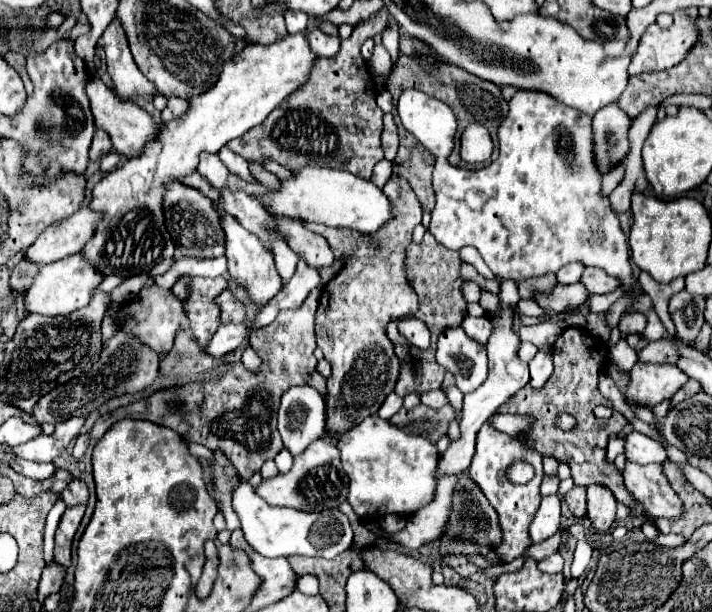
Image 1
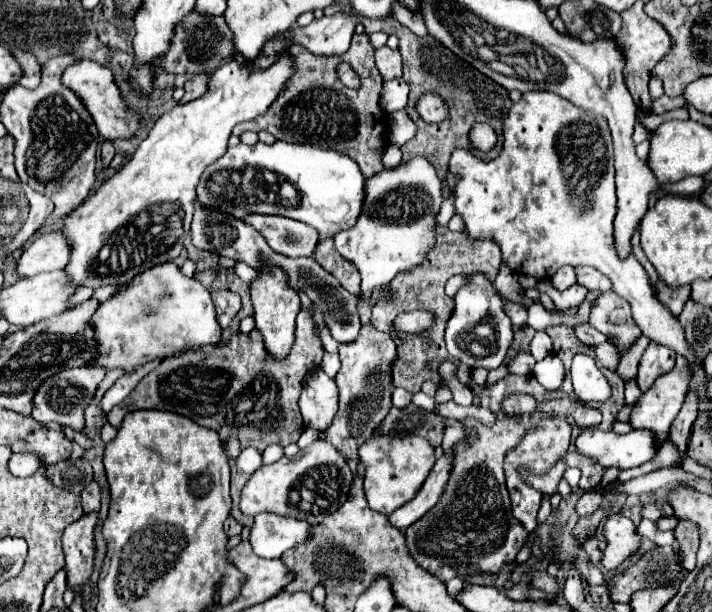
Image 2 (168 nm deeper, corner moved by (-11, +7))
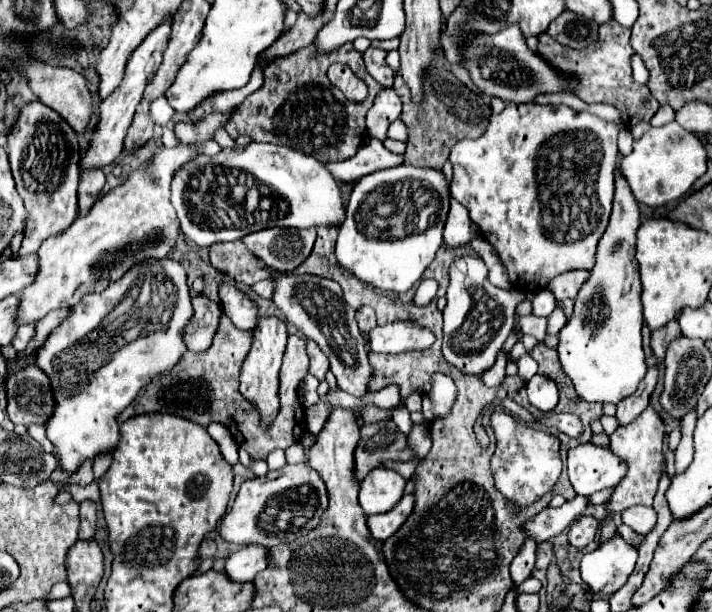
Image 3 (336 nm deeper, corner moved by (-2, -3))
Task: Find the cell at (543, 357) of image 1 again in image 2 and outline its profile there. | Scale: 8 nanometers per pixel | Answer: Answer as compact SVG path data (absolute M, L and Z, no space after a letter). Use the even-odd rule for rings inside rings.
M554 354L546 356L544 360L536 362L534 366L534 378L546 388L546 390L558 390L562 386L562 380L565 378L565 368L562 366L562 360Z

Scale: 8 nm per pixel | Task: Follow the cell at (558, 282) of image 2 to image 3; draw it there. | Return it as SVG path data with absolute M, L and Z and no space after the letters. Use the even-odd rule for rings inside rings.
M543 288L539 292L535 292L533 296L533 314L535 316L549 316L555 308L555 296L551 294L551 290Z

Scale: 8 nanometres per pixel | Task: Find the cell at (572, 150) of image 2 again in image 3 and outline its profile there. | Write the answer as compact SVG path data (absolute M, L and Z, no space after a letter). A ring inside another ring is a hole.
M507 104L507 108L501 114L491 116L491 122L485 130L485 134L477 140L461 140L449 156L449 162L453 164L453 180L451 180L451 196L461 202L469 210L469 218L473 224L477 224L479 232L483 238L495 246L501 262L505 264L509 272L511 286L515 290L525 290L525 292L537 292L543 286L547 286L555 276L565 274L569 270L587 270L591 272L595 266L595 250L597 242L603 236L609 214L611 214L611 200L613 200L613 172L617 166L617 128L611 122L605 122L593 114L587 112L575 112L569 106L553 106L553 104Z

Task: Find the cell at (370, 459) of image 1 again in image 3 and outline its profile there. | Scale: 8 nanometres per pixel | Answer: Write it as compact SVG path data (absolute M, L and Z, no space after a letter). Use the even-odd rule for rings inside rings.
M373 468L359 490L359 504L367 516L393 510L405 492L407 480L391 468Z

